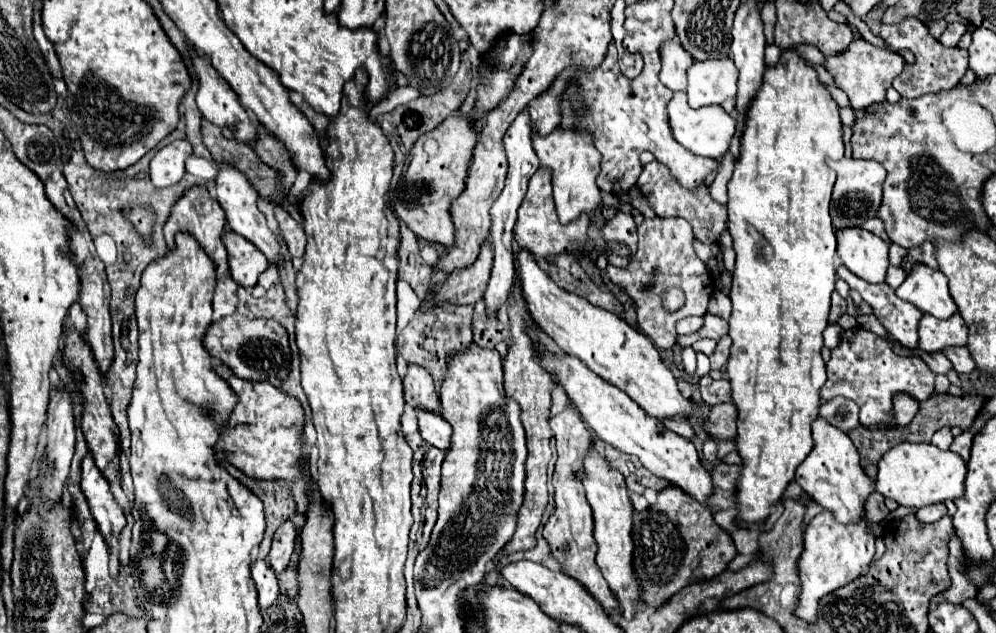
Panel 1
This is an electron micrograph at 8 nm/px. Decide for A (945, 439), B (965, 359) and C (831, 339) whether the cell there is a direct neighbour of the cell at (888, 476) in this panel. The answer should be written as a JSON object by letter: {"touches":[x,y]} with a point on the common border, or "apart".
{"A":{"touches":[938,447]},"B":"apart","C":"apart"}

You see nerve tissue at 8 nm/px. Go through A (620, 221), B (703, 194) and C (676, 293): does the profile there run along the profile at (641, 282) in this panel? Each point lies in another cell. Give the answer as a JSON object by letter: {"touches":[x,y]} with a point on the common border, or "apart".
{"A":{"touches":[637,240]},"B":{"touches":[680,217]},"C":{"touches":[680,306]}}

